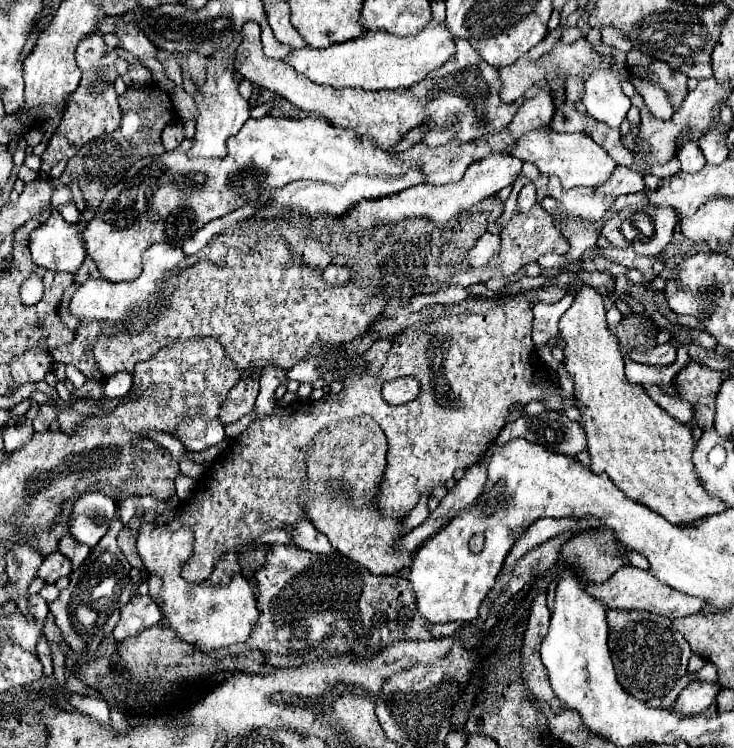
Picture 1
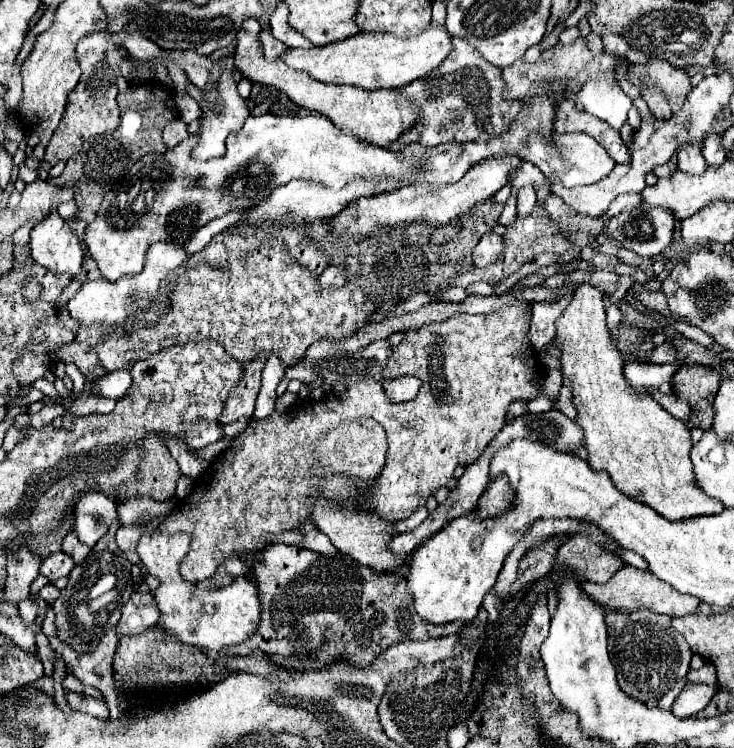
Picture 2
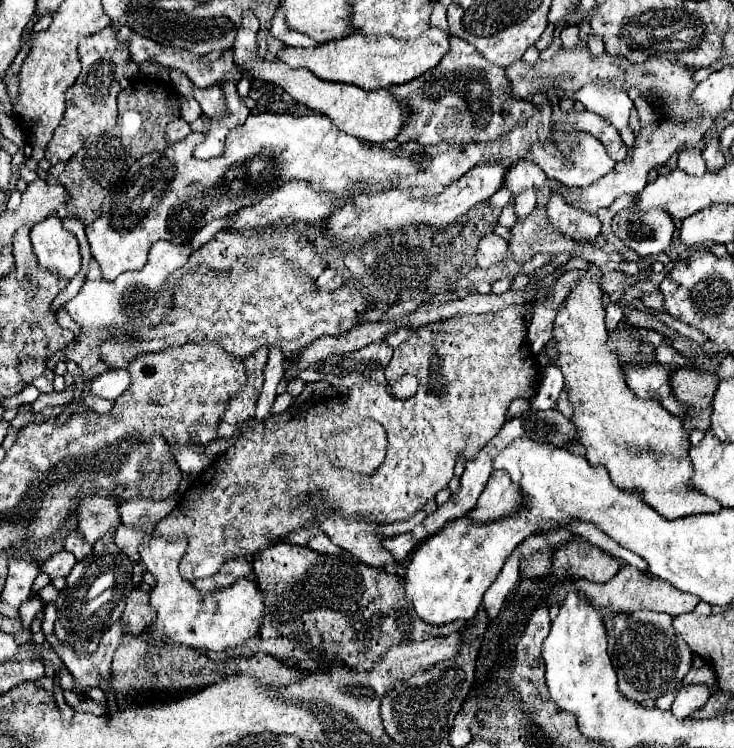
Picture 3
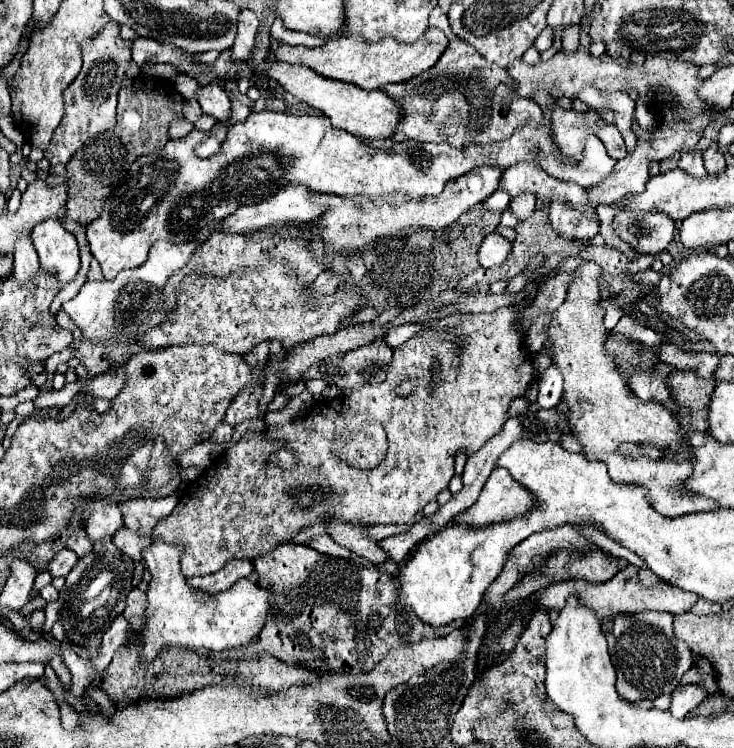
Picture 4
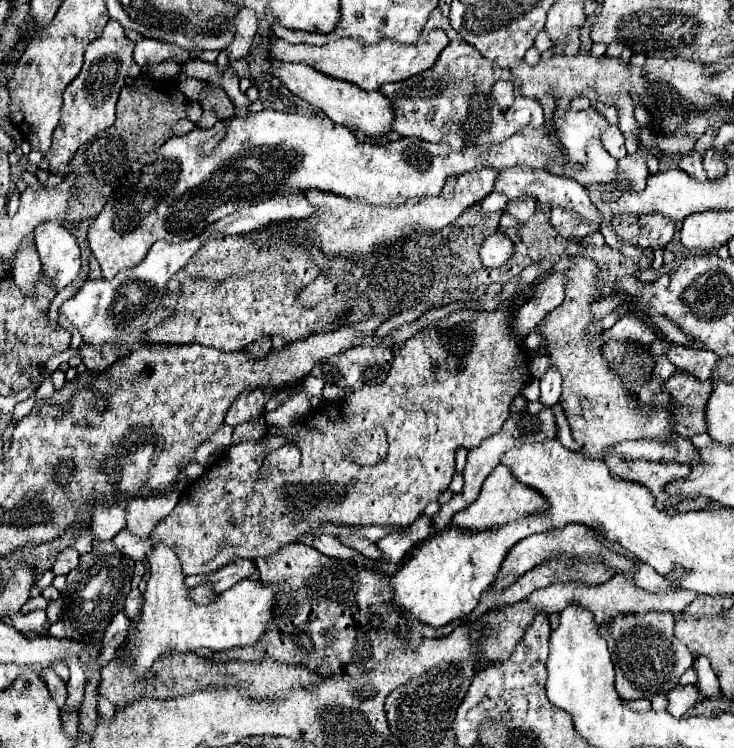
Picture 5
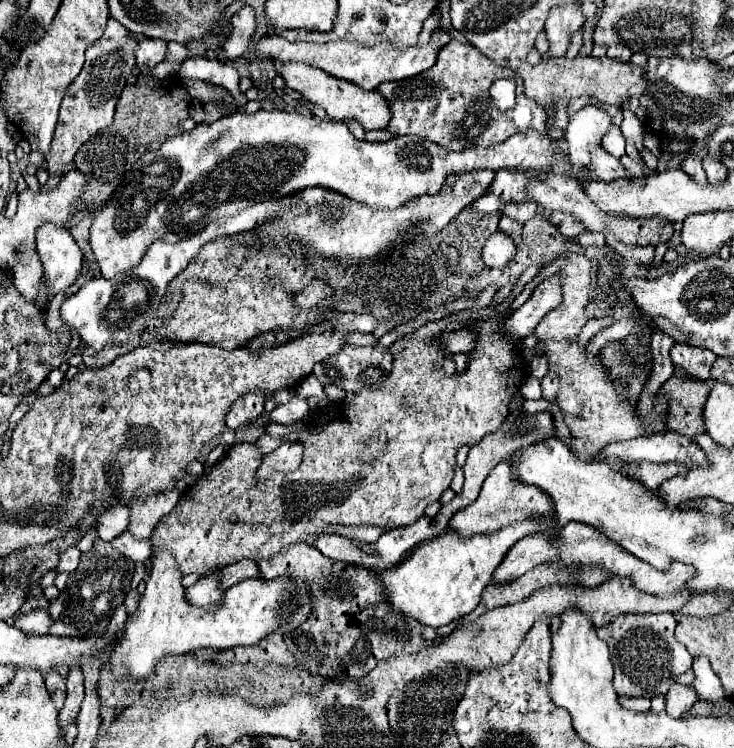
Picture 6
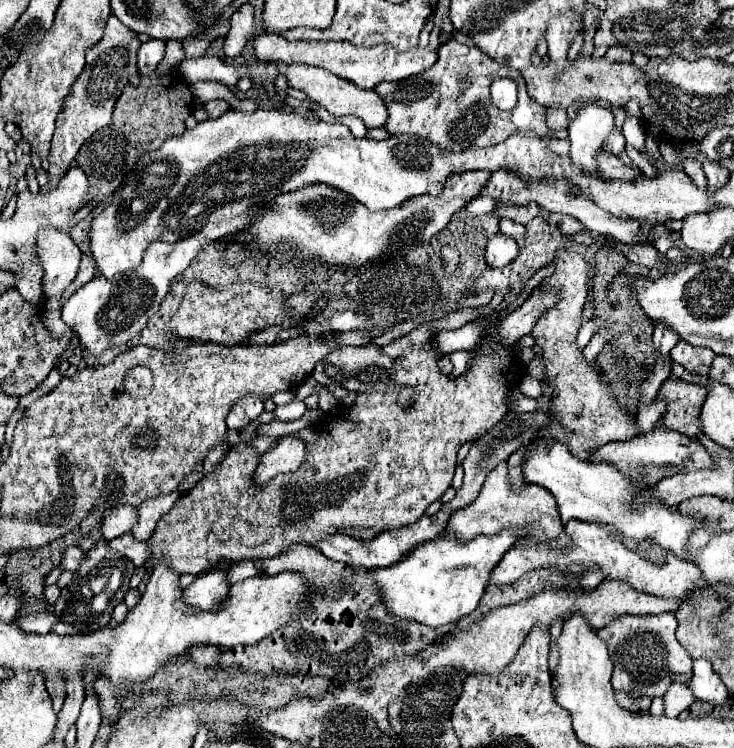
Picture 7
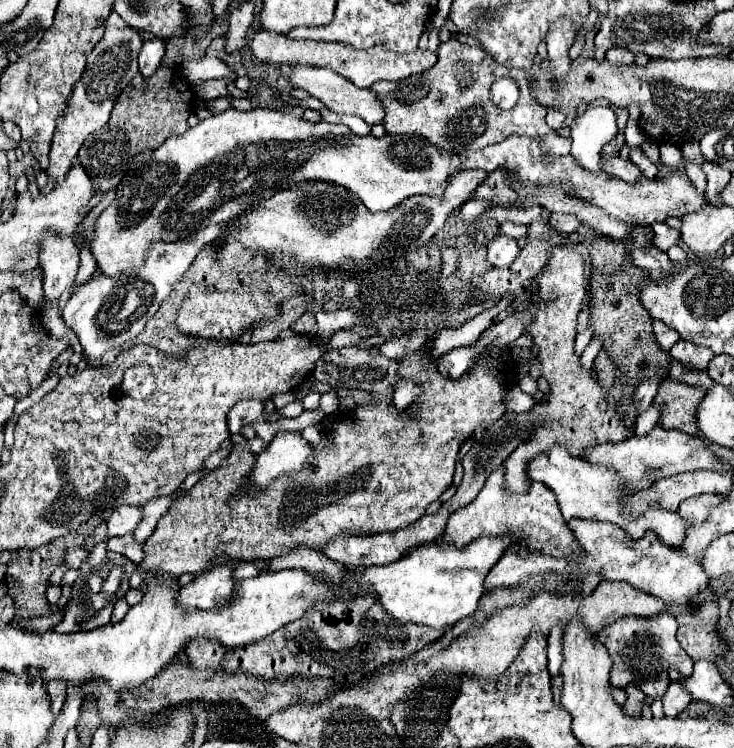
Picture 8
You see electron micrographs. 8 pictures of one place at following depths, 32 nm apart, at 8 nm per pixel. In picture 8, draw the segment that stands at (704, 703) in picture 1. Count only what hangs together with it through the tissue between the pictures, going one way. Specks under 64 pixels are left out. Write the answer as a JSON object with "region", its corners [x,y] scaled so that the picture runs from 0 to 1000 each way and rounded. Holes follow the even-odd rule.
{"region":[[[916,912],[910,917],[910,925],[902,933],[902,947],[910,960],[921,960],[940,939],[943,939],[943,930],[924,912]]]}

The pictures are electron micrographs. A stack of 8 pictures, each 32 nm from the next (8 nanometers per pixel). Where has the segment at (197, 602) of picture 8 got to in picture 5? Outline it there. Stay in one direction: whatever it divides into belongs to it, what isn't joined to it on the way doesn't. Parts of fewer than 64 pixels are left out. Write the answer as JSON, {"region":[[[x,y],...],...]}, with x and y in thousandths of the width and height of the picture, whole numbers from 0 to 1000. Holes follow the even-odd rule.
{"region":[[[270,781],[270,783],[259,786],[259,799],[270,807],[283,807],[289,802],[286,797],[297,797],[286,781]]]}

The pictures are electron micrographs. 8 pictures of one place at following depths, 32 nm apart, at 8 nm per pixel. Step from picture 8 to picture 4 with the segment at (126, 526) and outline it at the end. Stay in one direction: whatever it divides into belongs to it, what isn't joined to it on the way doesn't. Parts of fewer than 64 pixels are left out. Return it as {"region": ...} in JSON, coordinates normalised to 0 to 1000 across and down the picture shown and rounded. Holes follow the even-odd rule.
{"region":[[[120,668],[114,682],[114,706],[125,725],[155,717],[169,703],[166,682],[161,674],[142,668]]]}

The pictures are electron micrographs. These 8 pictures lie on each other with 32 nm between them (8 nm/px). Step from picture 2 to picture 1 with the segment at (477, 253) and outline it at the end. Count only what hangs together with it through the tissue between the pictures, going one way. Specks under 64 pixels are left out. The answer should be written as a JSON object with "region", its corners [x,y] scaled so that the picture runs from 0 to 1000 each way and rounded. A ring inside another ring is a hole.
{"region":[[[668,310],[657,313],[649,329],[638,340],[640,356],[662,356],[678,340],[678,332],[681,332],[681,316]]]}

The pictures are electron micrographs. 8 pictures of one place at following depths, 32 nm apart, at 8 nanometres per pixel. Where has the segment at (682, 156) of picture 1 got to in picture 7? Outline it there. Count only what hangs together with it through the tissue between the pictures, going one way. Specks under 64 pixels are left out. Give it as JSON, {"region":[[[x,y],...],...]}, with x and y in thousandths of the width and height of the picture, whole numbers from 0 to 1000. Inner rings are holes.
{"region":[[[935,211],[935,214],[929,217],[929,227],[940,235],[940,241],[946,241],[946,246],[948,246],[951,251],[959,251],[959,249],[962,249],[962,233],[956,230],[954,214],[948,214],[948,211]]]}

